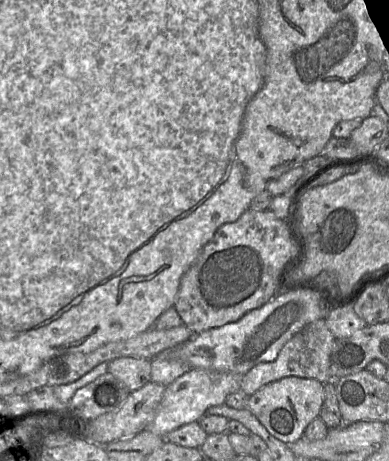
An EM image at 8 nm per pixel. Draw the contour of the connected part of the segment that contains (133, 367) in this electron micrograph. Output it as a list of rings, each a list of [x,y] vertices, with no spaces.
[[[122,357],[110,361],[107,372],[132,392],[150,381],[151,361],[145,358]]]

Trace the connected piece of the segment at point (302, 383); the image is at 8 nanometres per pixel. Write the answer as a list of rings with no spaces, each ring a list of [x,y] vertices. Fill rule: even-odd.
[[[288,376],[262,386],[246,404],[249,410],[273,437],[291,444],[304,436],[306,427],[319,417],[324,402],[324,383],[298,376]]]

